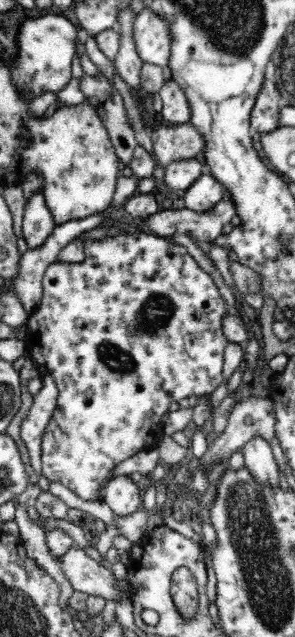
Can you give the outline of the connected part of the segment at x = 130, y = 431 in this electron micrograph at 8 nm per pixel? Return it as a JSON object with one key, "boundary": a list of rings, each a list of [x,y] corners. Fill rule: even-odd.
{"boundary":[[[137,230],[136,234],[121,234],[106,240],[87,242],[84,246],[85,259],[80,263],[55,262],[47,267],[43,277],[42,300],[30,313],[26,321],[27,336],[24,343],[28,355],[43,363],[47,375],[53,378],[58,389],[57,409],[43,433],[42,473],[47,480],[59,481],[85,501],[94,501],[100,495],[100,488],[106,481],[107,473],[121,461],[133,457],[133,454],[149,447],[155,447],[157,441],[167,430],[162,426],[163,415],[168,412],[173,401],[181,401],[191,395],[209,396],[223,382],[223,353],[230,342],[225,337],[222,321],[229,315],[227,302],[221,296],[215,281],[193,260],[187,249],[171,239],[156,236],[153,233]]]}

